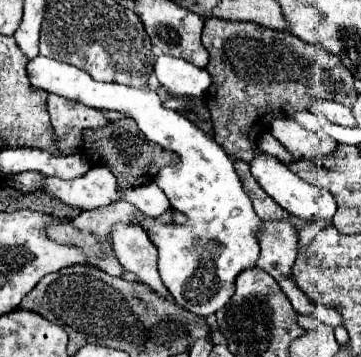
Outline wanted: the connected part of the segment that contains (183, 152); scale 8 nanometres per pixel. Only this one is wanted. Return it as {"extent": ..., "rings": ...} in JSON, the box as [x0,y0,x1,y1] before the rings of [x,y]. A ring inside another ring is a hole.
{"extent":[27,55,261,317],"rings":[[[37,55],[27,63],[27,75],[33,87],[47,93],[75,99],[95,109],[123,111],[127,117],[137,121],[149,141],[163,149],[171,149],[181,157],[174,166],[160,169],[155,175],[155,183],[163,189],[171,207],[185,213],[189,221],[185,225],[161,225],[147,219],[143,229],[159,251],[159,275],[175,303],[201,317],[223,309],[235,293],[237,275],[255,267],[259,259],[259,243],[253,233],[261,225],[261,219],[255,215],[251,199],[241,187],[233,159],[215,143],[213,137],[195,127],[185,115],[165,109],[153,89],[95,81],[83,69],[43,55]],[[207,243],[217,243],[215,255],[199,255],[199,247]]]}

